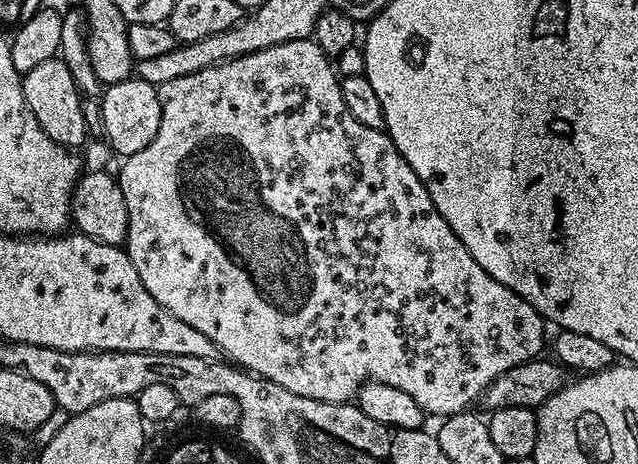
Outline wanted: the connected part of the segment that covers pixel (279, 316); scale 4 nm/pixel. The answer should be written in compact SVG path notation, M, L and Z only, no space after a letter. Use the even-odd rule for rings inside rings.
M302 38L240 58L228 58L216 66L201 68L201 72L189 76L177 76L177 80L158 86L163 105L161 128L157 128L157 136L141 152L126 155L122 159L123 167L117 171L128 209L127 255L133 260L133 268L137 268L137 276L141 276L141 284L145 284L157 304L173 312L177 320L185 320L189 328L197 328L197 332L209 336L234 365L267 378L297 396L350 403L366 382L380 382L413 396L424 415L464 413L486 395L489 384L501 372L509 372L509 368L517 368L517 364L530 362L544 353L545 319L524 298L517 296L517 292L493 280L473 260L469 248L445 224L425 184L421 184L417 172L397 152L389 135L383 130L365 128L345 108L339 80L332 59L321 52L314 40Z

